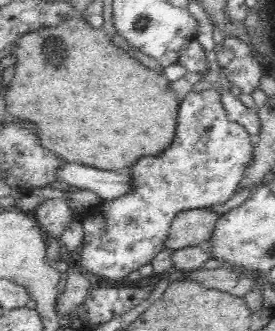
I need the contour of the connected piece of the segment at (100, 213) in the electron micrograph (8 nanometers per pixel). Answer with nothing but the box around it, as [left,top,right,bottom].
[76,87,254,281]

